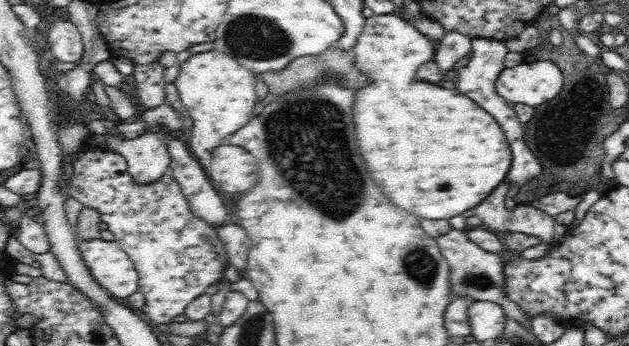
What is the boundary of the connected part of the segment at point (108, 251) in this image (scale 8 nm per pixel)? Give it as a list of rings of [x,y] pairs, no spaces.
[[[79,238],[79,246],[87,266],[91,269],[97,282],[104,286],[119,300],[135,294],[139,290],[139,275],[131,257],[115,241],[104,241],[99,238],[83,241]]]

